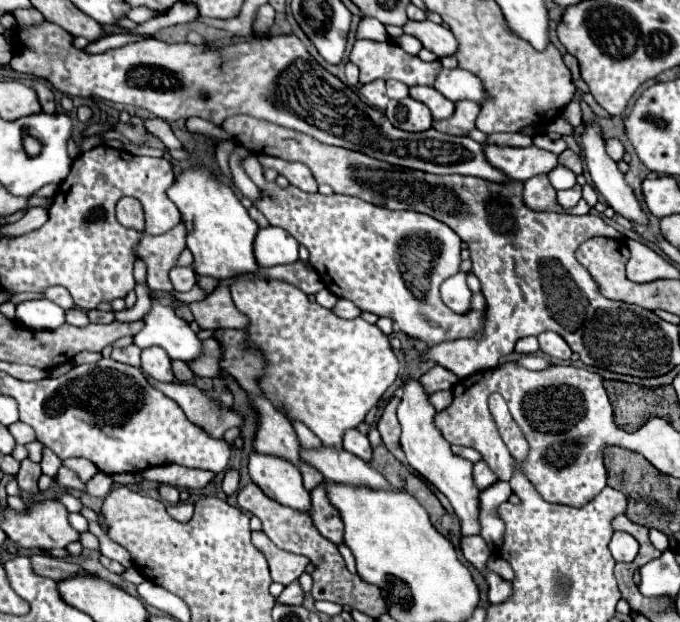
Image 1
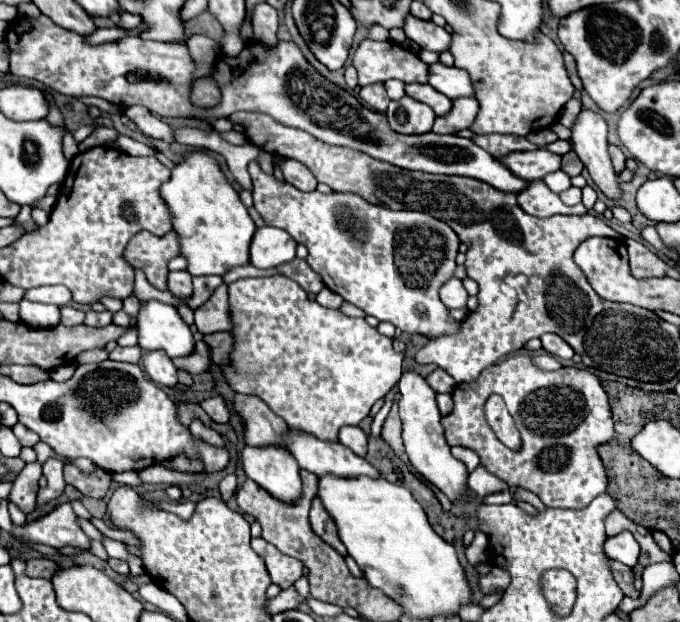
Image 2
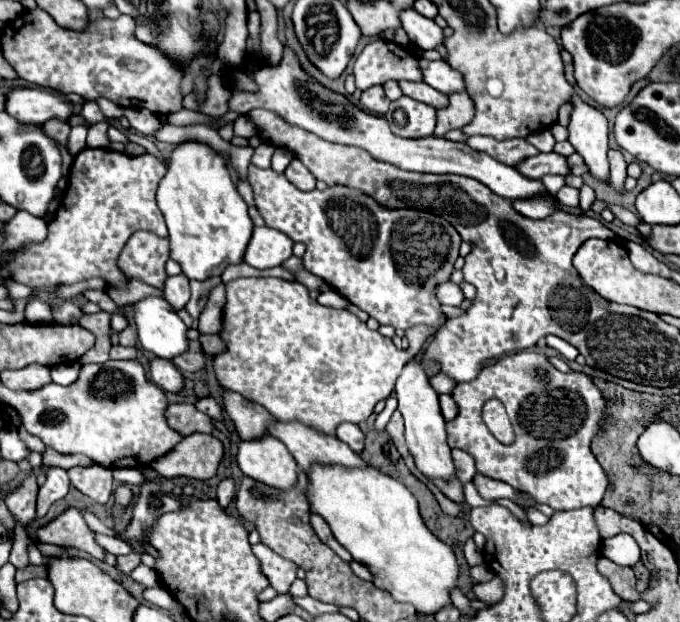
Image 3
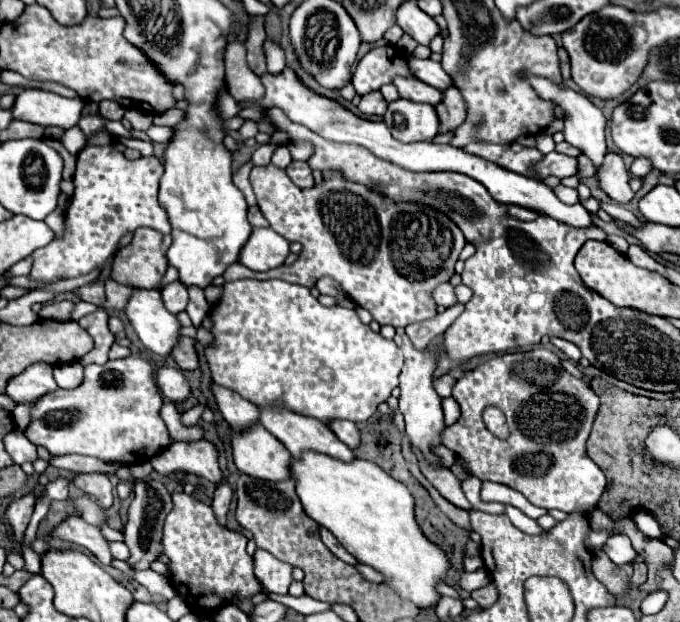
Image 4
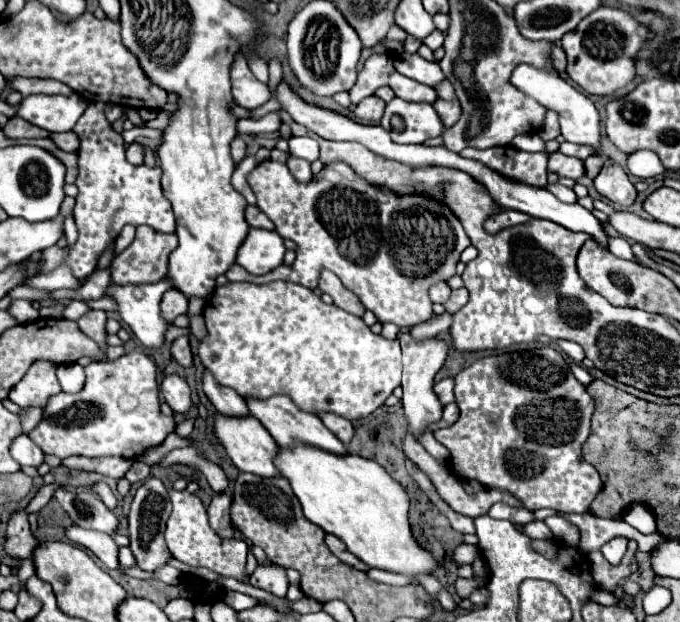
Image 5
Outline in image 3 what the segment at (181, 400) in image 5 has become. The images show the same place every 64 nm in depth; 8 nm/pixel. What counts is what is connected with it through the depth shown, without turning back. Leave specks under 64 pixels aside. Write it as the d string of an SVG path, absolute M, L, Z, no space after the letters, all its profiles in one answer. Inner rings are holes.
M154 358L150 362L150 376L152 380L164 390L172 394L180 394L184 390L184 376L182 372L168 360Z

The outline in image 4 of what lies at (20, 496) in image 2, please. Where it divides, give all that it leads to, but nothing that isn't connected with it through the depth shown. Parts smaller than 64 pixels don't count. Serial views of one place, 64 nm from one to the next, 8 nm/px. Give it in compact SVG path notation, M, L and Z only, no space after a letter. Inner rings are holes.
M28 494L28 496L16 500L16 502L10 504L8 510L6 510L6 516L8 516L10 526L12 526L14 540L16 540L18 544L24 542L24 532L26 532L26 526L28 526L28 522L30 522L32 510L34 510L34 494Z

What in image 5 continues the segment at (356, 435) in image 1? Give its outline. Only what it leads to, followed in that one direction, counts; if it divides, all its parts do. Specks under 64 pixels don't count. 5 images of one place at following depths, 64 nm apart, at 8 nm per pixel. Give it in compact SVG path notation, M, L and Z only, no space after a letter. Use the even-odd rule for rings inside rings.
M320 412L318 418L324 422L324 426L334 432L344 444L352 440L352 434L354 434L354 428L352 428L352 422L342 418L342 416L336 416L336 414L328 414L328 412Z

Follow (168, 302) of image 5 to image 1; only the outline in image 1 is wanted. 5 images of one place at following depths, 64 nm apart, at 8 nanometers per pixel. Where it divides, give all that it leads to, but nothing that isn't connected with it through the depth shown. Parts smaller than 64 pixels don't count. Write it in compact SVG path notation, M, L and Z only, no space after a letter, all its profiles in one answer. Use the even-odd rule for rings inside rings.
M176 266L170 270L170 282L176 292L188 292L188 290L192 290L192 286L196 282L196 274L194 274L192 266L186 266L186 268Z

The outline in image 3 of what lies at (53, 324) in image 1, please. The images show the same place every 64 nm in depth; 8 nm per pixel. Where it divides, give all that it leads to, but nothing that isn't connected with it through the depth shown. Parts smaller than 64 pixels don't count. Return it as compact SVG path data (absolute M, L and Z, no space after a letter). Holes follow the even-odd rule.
M40 300L28 302L28 306L26 306L26 318L28 318L30 324L48 324L48 322L52 322L50 306L46 302L40 302Z

